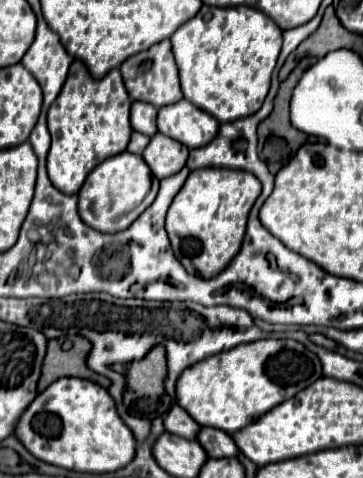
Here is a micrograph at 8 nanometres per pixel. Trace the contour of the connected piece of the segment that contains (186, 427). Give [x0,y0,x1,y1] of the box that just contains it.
[164,405,200,439]

